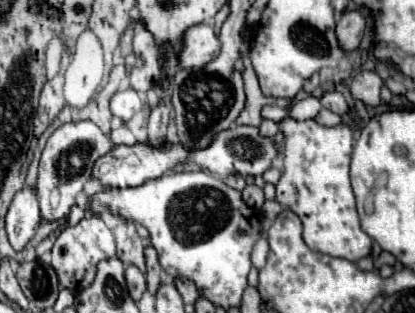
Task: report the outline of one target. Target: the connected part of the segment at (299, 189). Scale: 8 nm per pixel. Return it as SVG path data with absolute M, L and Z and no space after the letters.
M282 120L286 134L284 174L276 184L276 200L294 210L304 224L304 242L322 254L358 262L370 254L372 238L360 228L354 194L350 186L350 154L354 136L350 126L340 124L334 128L320 126L314 120L296 122Z

